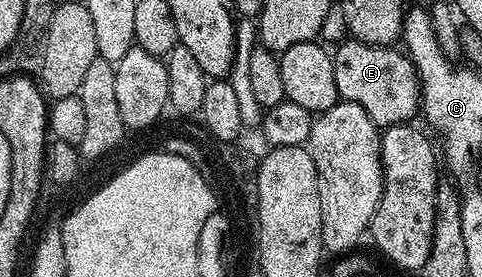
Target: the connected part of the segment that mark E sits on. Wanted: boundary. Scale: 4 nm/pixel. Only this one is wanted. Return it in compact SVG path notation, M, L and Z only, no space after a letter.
M346 40L336 47L332 51L333 55L333 67L335 68L335 88L337 89L338 95L344 101L347 102L358 102L363 108L363 112L367 112L367 116L371 116L371 120L379 128L387 126L404 126L414 121L413 117L418 117L421 109L421 81L417 79L417 70L413 66L412 60L409 55L402 52L400 49L394 48L393 46L366 46L364 42L358 42L356 40Z

